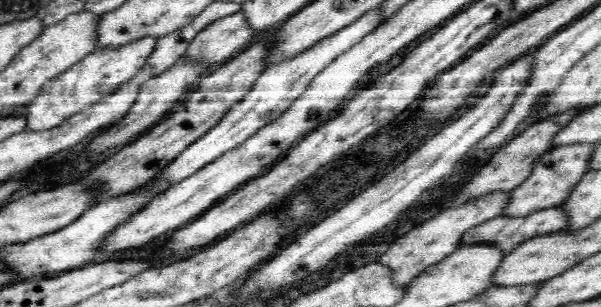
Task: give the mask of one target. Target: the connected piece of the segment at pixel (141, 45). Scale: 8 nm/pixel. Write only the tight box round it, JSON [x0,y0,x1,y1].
[23,37,157,130]

